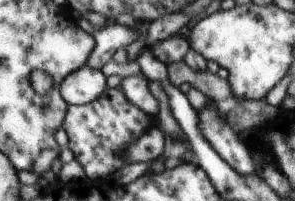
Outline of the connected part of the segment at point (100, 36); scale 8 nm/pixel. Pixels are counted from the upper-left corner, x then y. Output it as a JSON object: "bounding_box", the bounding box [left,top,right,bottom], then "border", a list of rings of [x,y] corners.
{"bounding_box":[87,23,138,70],"border":[[[118,23],[103,30],[90,29],[90,34],[94,38],[95,46],[87,65],[97,70],[101,70],[109,60],[113,60],[119,48],[127,47],[138,39],[136,28],[128,28]]]}

